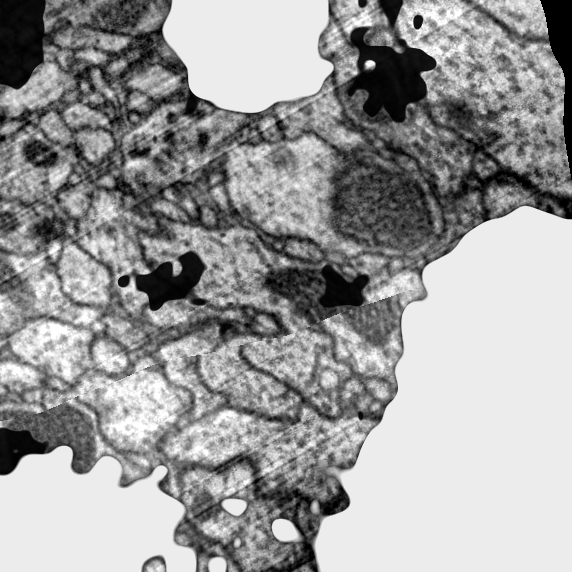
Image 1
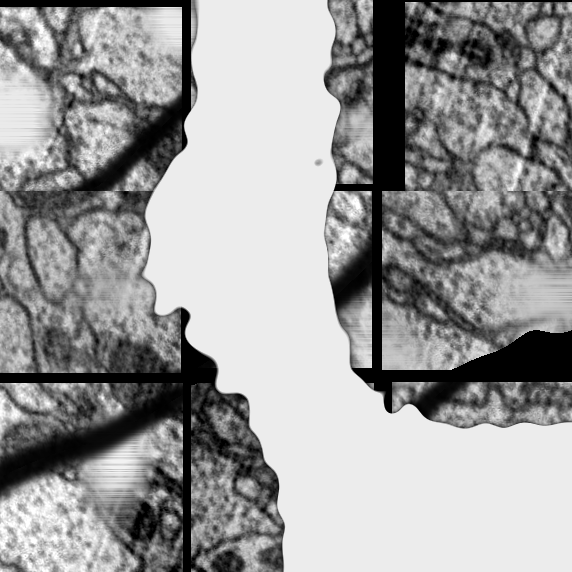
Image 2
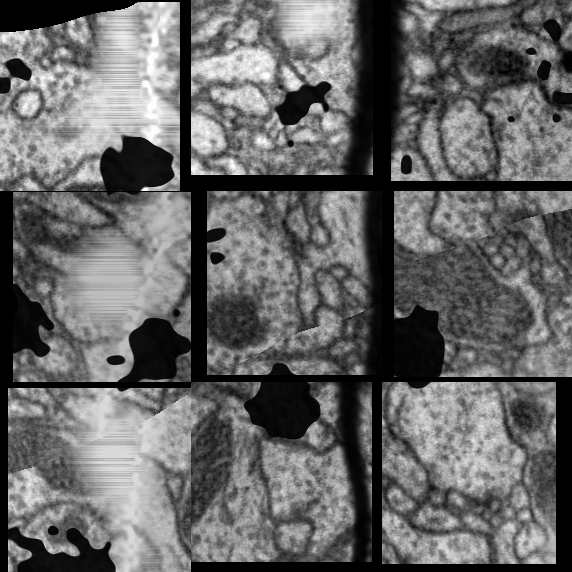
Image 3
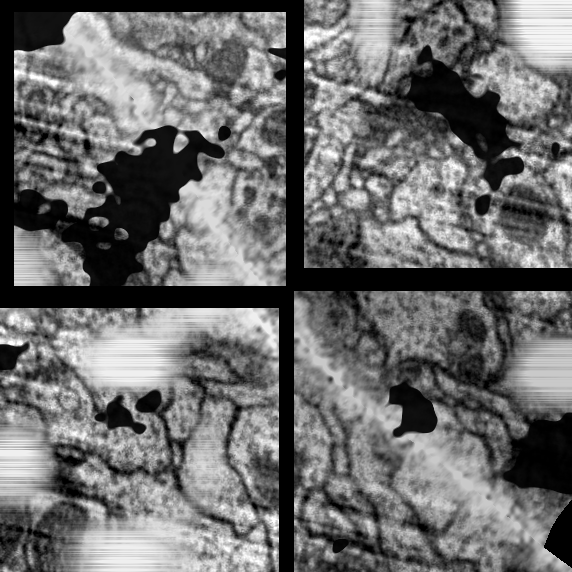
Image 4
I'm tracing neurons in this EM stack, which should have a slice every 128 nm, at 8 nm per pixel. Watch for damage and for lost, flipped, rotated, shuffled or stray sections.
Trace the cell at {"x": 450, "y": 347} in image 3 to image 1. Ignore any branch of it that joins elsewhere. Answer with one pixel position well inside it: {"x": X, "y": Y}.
{"x": 368, "y": 265}

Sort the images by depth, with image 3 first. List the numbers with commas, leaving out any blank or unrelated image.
3, 2, 1, 4

